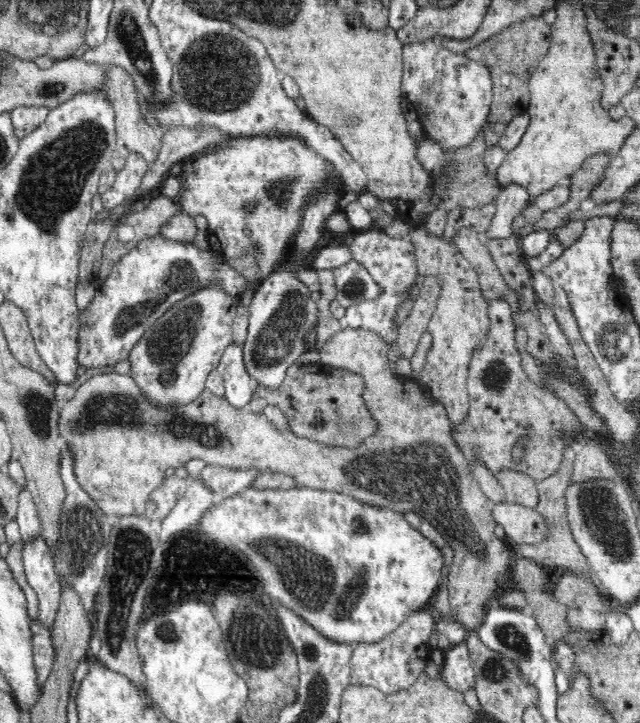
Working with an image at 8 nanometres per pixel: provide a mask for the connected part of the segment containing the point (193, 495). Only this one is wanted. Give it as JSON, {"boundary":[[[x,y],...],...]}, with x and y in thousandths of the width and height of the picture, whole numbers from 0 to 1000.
{"boundary":[[[313,663],[294,665],[294,675],[258,714],[248,739],[250,748],[263,751],[277,737],[300,729],[313,712],[338,694],[331,676]]]}

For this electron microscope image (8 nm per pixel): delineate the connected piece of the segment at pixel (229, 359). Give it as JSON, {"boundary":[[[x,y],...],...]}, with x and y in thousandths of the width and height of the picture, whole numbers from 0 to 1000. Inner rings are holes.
{"boundary":[[[359,476],[338,509],[348,521],[352,552],[366,564],[388,564],[398,548],[402,530],[388,519],[381,503],[380,479]]]}

